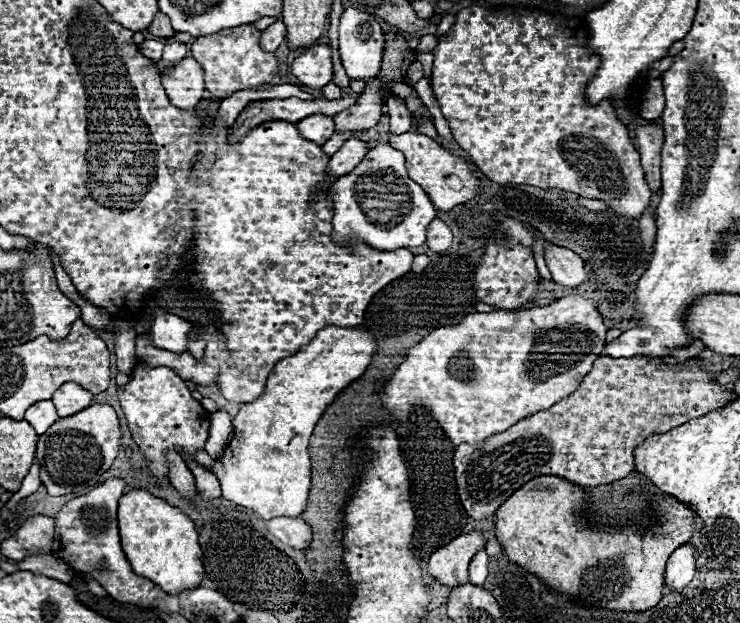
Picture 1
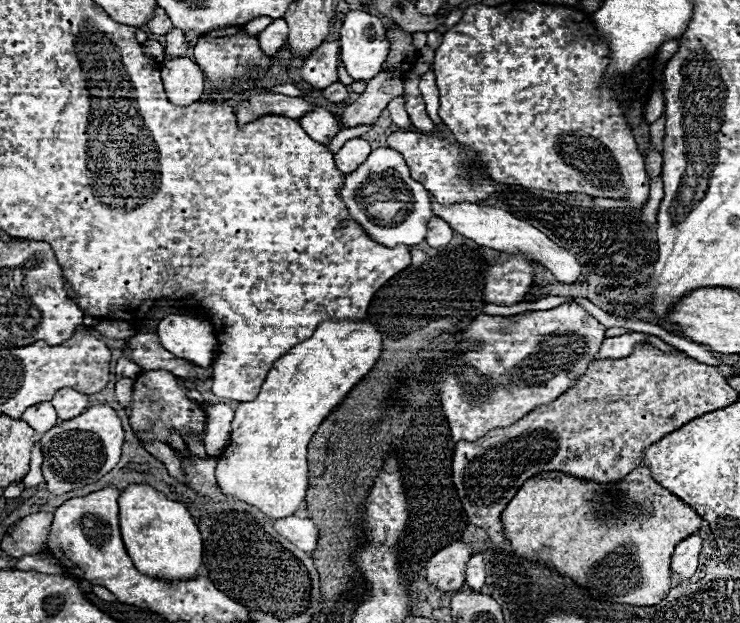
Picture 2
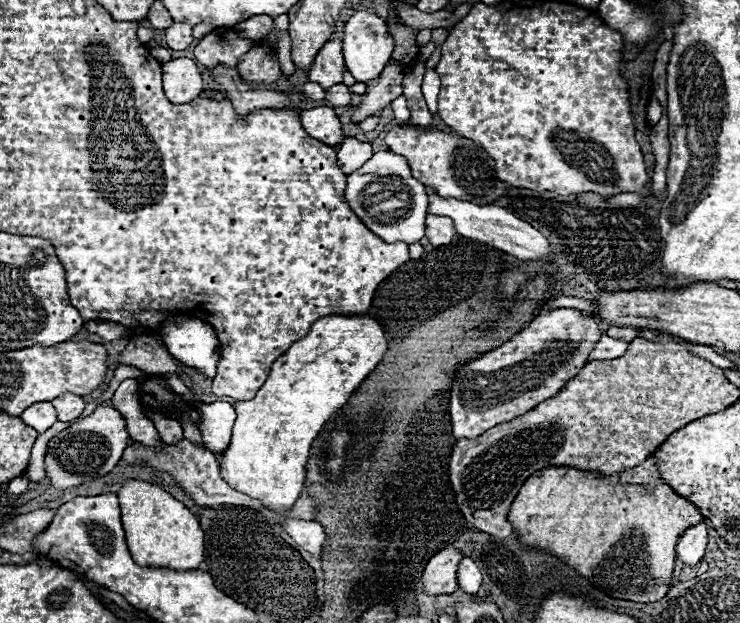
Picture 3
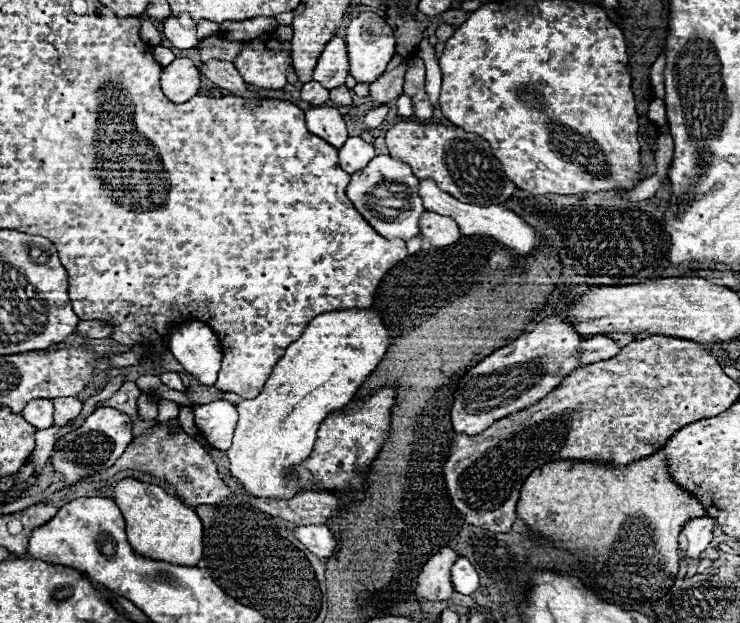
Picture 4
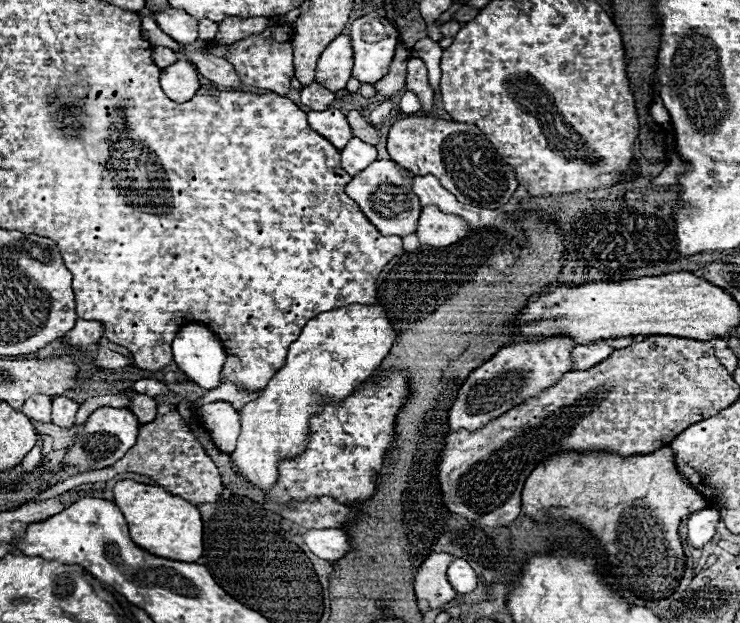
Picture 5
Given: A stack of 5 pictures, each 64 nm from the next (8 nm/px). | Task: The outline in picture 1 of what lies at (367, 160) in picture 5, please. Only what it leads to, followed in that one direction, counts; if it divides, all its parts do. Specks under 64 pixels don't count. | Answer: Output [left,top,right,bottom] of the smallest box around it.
[326,136,368,178]

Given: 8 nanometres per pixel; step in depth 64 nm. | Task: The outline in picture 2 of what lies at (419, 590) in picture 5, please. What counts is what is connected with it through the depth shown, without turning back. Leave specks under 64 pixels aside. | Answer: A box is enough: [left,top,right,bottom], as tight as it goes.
[426,542,472,592]

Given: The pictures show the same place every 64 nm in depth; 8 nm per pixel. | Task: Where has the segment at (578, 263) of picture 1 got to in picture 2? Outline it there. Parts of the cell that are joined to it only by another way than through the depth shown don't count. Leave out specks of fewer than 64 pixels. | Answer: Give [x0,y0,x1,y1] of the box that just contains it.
[432,200,582,284]

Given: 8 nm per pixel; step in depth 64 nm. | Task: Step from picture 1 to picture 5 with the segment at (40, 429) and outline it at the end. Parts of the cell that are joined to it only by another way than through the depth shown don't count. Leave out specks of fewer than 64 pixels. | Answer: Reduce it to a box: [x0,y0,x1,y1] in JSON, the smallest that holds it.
[22,396,52,422]

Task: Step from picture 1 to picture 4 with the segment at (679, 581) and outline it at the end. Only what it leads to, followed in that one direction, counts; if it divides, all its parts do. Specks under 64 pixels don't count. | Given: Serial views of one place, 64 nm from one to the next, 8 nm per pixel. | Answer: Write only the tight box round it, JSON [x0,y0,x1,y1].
[682,516,716,558]

